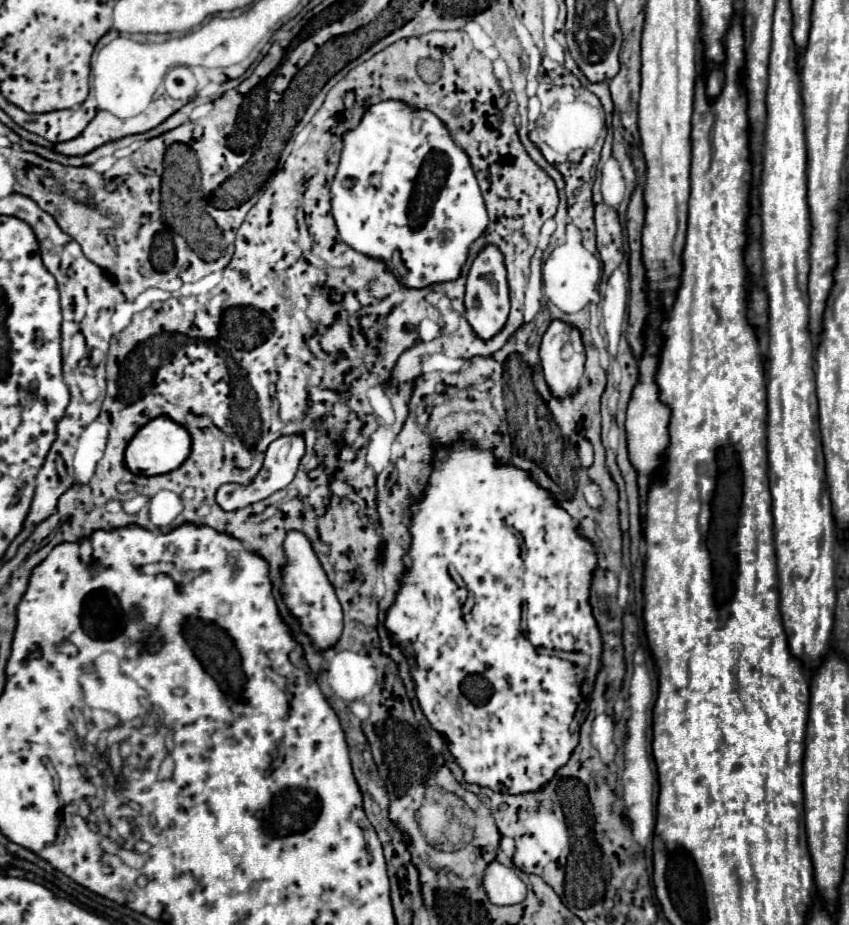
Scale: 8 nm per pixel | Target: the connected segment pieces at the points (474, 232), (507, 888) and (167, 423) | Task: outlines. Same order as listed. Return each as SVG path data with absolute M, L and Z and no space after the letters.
M401 101L371 105L361 123L343 135L341 161L331 193L339 237L351 249L383 261L399 283L409 289L425 289L435 283L459 279L471 243L481 237L489 225L469 157L453 143L439 117L431 111L417 111Z
M491 863L485 869L483 887L491 903L495 905L515 905L515 903L521 903L523 897L527 895L525 883L515 875L513 869L501 863Z
M161 415L143 425L129 441L125 451L125 465L135 475L161 475L177 469L189 457L189 453L191 453L189 431L183 425L171 421L171 417Z

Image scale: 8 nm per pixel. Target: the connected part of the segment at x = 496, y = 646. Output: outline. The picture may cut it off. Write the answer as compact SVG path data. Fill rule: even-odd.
M461 449L455 455L455 463L451 467L451 479L449 479L449 491L441 489L429 489L429 499L427 505L417 505L413 507L413 521L409 525L411 529L411 547L407 555L411 557L409 571L405 573L403 587L397 591L395 603L387 611L385 625L395 637L395 643L401 645L403 653L411 663L411 675L417 685L417 699L419 705L429 719L431 727L439 731L447 743L451 753L455 755L459 767L465 773L465 781L477 783L481 787L491 787L499 789L511 795L517 793L527 793L527 791L537 791L541 789L559 767L567 763L571 757L575 745L578 744L578 732L571 733L570 725L575 715L575 707L581 701L581 677L583 671L569 663L565 659L557 657L556 652L581 652L589 656L589 679L595 679L599 671L599 661L601 661L601 633L597 629L597 623L591 615L589 607L589 587L591 587L591 573L597 567L597 557L593 551L593 545L579 537L575 533L577 523L571 519L567 511L555 505L553 497L547 495L547 491L539 489L535 481L529 477L527 471L507 467L497 463L493 450ZM447 639L455 639L449 643Z

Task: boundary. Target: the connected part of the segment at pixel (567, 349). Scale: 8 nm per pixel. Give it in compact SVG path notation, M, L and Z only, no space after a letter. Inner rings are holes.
M553 321L543 335L539 357L541 357L543 377L547 381L547 387L551 389L551 395L559 399L573 397L579 391L579 381L583 377L583 363L585 363L585 349L583 349L581 333L563 321Z

